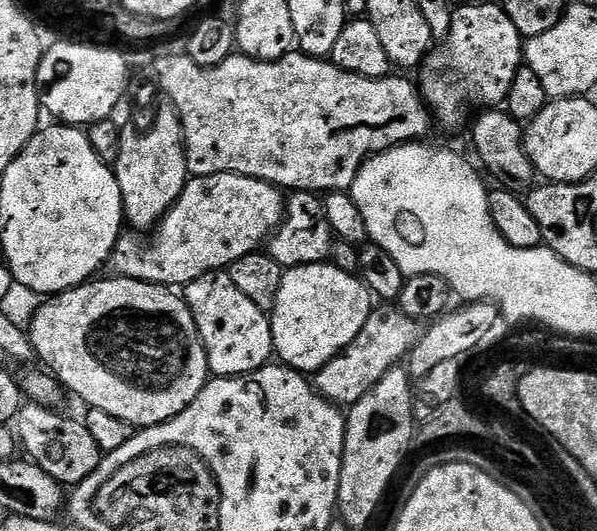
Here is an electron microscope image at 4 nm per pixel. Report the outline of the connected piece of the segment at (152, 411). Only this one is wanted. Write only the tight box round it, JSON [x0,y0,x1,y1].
[28,276,208,428]

